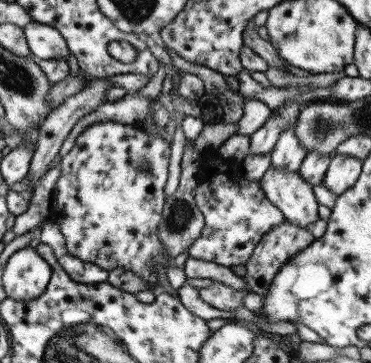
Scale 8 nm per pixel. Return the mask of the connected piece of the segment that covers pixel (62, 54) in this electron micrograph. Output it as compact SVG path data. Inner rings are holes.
M31 20L23 29L30 52L36 60L68 61L71 50L67 40L54 27Z

